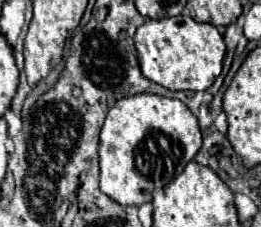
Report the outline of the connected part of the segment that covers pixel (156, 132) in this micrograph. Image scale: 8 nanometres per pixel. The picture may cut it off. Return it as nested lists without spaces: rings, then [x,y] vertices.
[[[129,95],[107,113],[99,139],[101,191],[119,205],[143,205],[151,201],[159,173],[163,187],[181,175],[201,147],[197,117],[179,99],[161,95]]]

